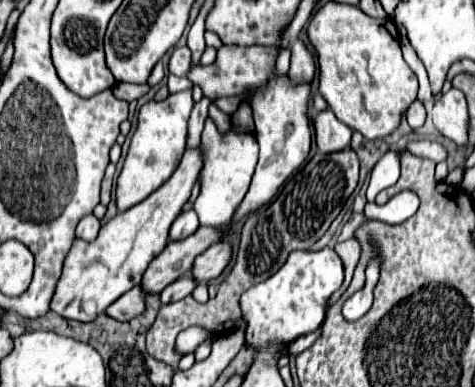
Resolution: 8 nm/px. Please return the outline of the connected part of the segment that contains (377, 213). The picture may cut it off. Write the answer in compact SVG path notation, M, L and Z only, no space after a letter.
M403 190L383 206L379 206L375 202L373 204L367 202L363 213L367 218L373 218L373 220L381 220L381 222L387 222L387 224L401 224L409 216L413 216L417 212L417 208L419 208L417 194Z

